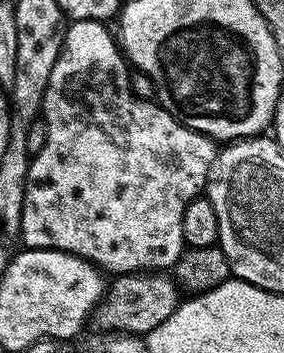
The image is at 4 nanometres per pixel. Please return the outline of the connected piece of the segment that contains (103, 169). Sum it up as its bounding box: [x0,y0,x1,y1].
[18,20,217,275]

